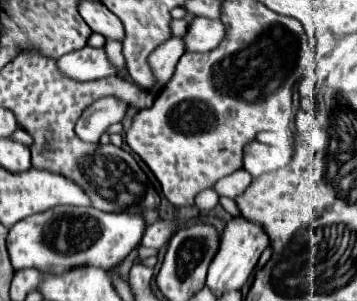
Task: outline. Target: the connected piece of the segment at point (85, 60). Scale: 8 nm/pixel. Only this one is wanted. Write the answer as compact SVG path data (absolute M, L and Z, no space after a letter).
M88 45L82 51L72 51L60 57L58 67L66 77L78 81L94 81L118 73L116 67L112 67L104 49L94 49Z

